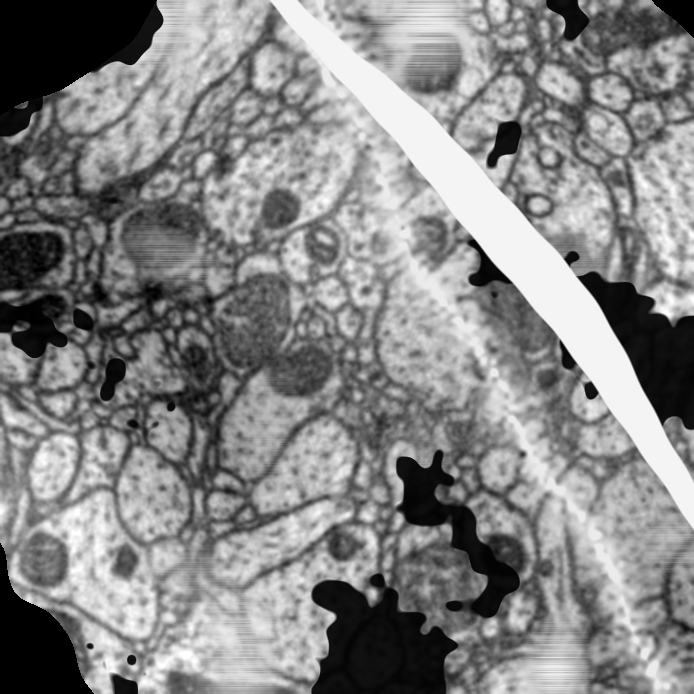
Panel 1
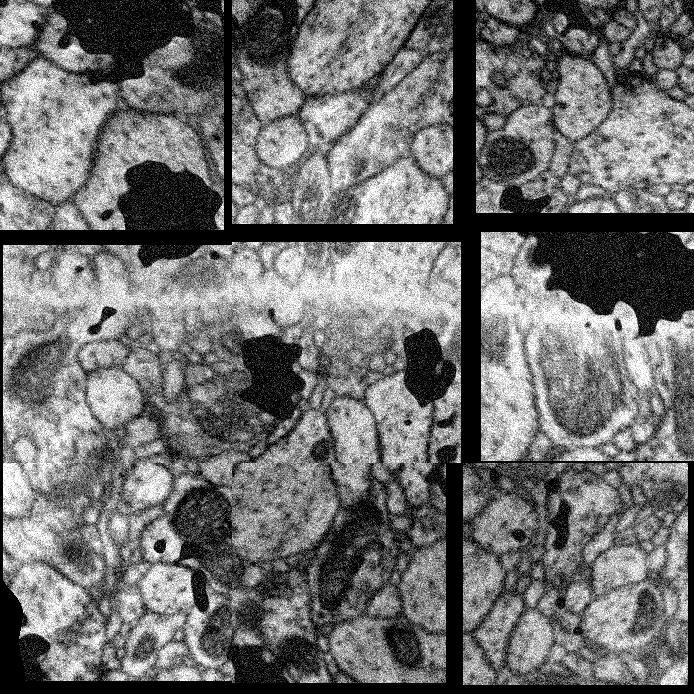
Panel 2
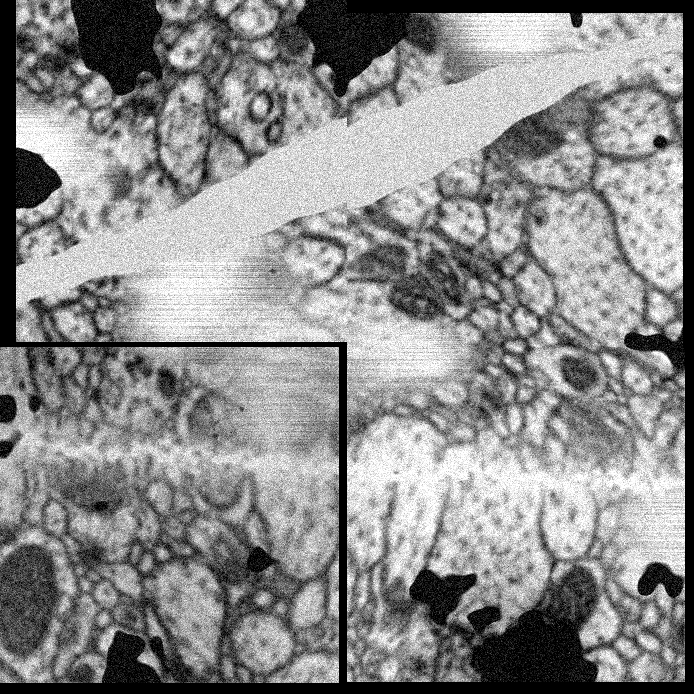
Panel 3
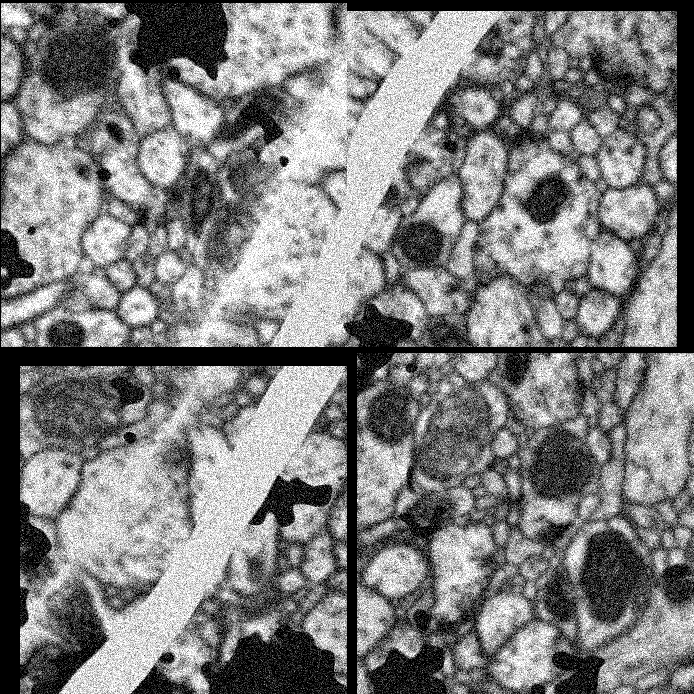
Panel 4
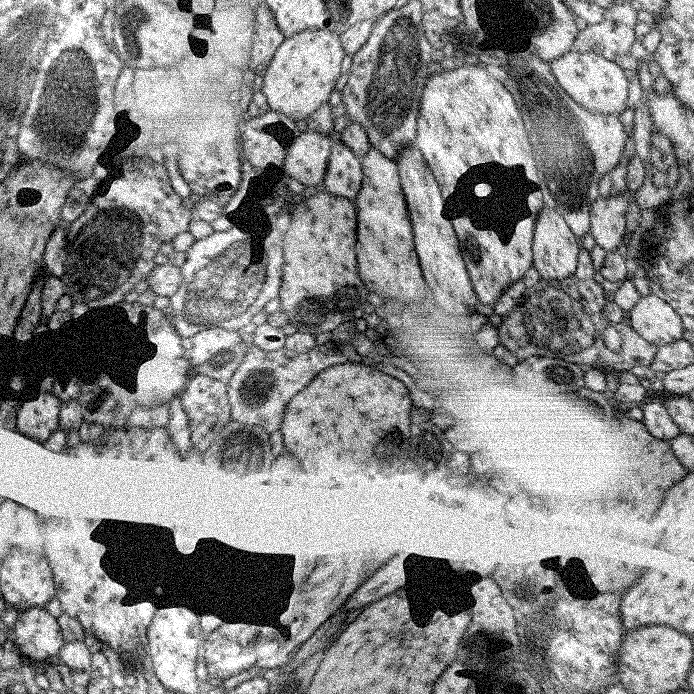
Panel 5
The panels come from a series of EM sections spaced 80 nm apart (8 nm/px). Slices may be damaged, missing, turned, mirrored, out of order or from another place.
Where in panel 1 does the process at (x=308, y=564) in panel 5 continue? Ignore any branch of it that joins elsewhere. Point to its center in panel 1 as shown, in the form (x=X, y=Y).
(x=455, y=276)

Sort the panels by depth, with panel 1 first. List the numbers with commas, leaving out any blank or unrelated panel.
1, 4, 3, 2, 5

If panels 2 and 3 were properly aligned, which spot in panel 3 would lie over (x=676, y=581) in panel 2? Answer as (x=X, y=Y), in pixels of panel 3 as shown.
(x=60, y=650)

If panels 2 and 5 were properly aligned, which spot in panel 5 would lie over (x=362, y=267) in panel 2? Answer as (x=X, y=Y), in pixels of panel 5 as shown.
(x=379, y=412)

